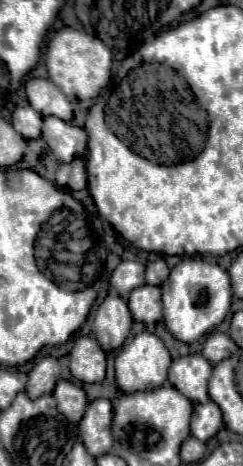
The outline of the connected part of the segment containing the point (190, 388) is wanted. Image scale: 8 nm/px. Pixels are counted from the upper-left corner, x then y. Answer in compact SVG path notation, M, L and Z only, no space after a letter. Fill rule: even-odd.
M186 355L172 363L168 381L182 393L192 399L192 403L206 403L208 397L208 379L212 375L212 365L202 355Z

